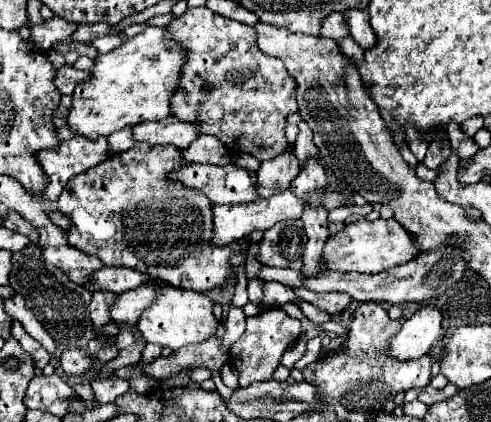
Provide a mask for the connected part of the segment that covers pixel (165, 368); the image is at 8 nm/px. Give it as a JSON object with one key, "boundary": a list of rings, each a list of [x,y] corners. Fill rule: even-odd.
{"boundary":[[[208,338],[206,342],[198,344],[198,346],[186,346],[178,352],[172,352],[166,358],[156,358],[152,364],[144,364],[140,362],[142,370],[156,378],[172,378],[174,374],[182,372],[182,370],[192,370],[192,368],[208,368],[212,372],[212,380],[216,384],[216,390],[220,392],[222,398],[230,398],[230,394],[234,392],[234,388],[224,386],[222,382],[222,366],[228,362],[228,350],[222,350],[222,342],[220,338]]]}

